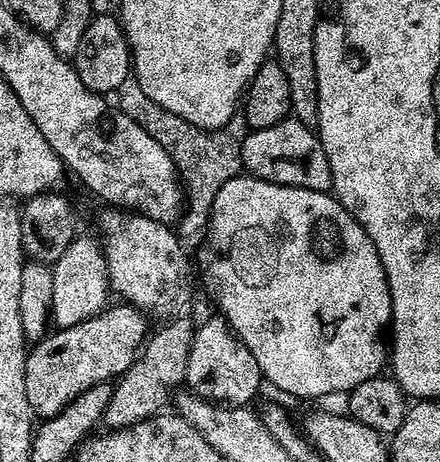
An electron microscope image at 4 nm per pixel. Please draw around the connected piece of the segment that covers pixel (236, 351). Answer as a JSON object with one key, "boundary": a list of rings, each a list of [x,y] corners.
{"boundary":[[[214,315],[202,326],[196,328],[193,347],[189,351],[189,363],[185,385],[197,397],[216,405],[228,407],[247,407],[259,393],[259,384],[265,378],[257,367],[257,359],[253,359],[253,351],[245,347],[245,343],[231,330],[222,315]]]}

